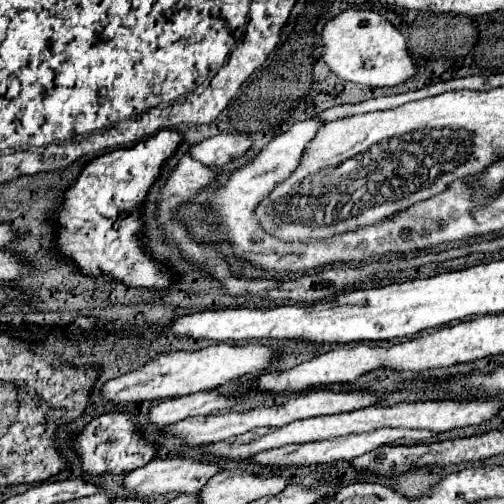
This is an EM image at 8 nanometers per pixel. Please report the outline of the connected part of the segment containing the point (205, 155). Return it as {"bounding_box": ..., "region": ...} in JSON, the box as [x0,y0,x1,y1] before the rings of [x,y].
{"bounding_box":[190,135,252,167],"region":[[[216,135],[216,137],[210,137],[210,139],[202,141],[200,145],[192,147],[190,157],[204,165],[222,167],[222,165],[242,157],[244,153],[248,153],[250,147],[252,147],[252,141],[244,135]]]}

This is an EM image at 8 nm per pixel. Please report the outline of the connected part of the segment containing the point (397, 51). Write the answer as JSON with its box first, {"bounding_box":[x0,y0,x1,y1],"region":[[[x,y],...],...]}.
{"bounding_box":[322,9,416,87],"region":[[[346,9],[328,21],[322,31],[324,61],[344,81],[370,87],[394,87],[416,75],[416,63],[406,47],[404,35],[382,15],[372,11]]]}

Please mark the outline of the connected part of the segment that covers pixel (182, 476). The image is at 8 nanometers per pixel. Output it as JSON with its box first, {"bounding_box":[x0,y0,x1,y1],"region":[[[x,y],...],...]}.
{"bounding_box":[124,457,222,499],"region":[[[172,457],[172,459],[154,459],[144,467],[138,467],[126,475],[124,487],[132,497],[150,499],[154,495],[166,495],[170,491],[176,493],[198,493],[210,477],[214,477],[222,467],[214,461],[196,461],[196,459],[184,459],[184,457]]]}

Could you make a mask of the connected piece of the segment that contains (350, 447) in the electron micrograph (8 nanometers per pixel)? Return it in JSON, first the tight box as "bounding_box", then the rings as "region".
{"bounding_box":[252,429,436,467],"region":[[[374,429],[372,433],[360,433],[360,435],[348,435],[348,437],[332,437],[324,441],[310,441],[310,443],[296,443],[296,445],[284,445],[280,449],[270,449],[264,453],[258,453],[252,457],[254,463],[266,465],[266,467],[294,467],[294,465],[318,465],[318,463],[334,463],[340,459],[352,461],[368,451],[374,451],[376,447],[382,445],[392,445],[398,439],[412,439],[412,441],[426,441],[434,437],[436,433],[432,431],[420,431],[420,429]]]}

